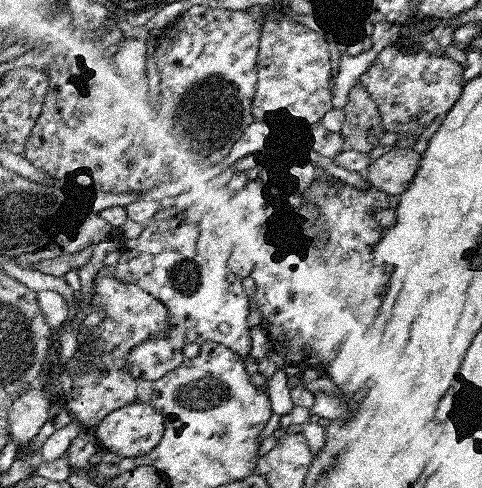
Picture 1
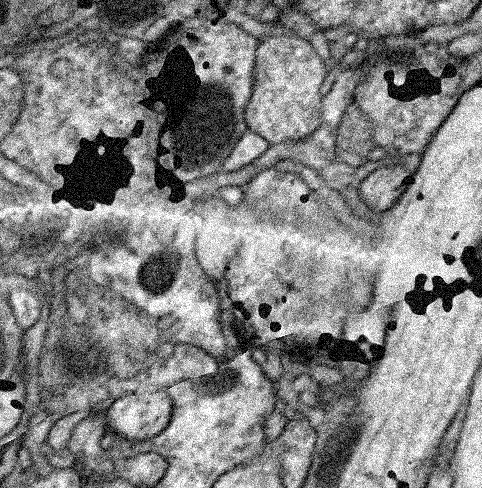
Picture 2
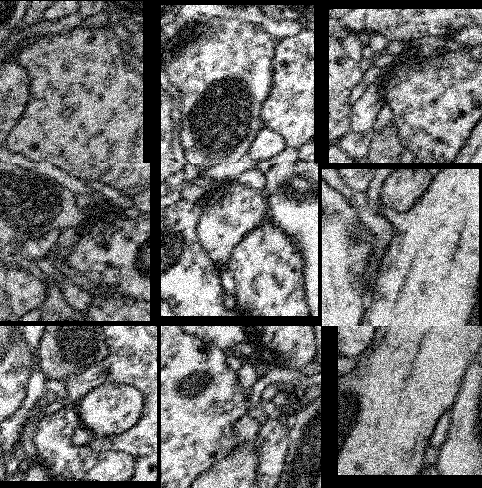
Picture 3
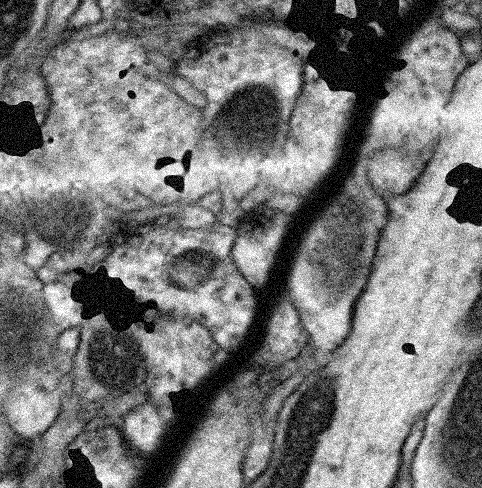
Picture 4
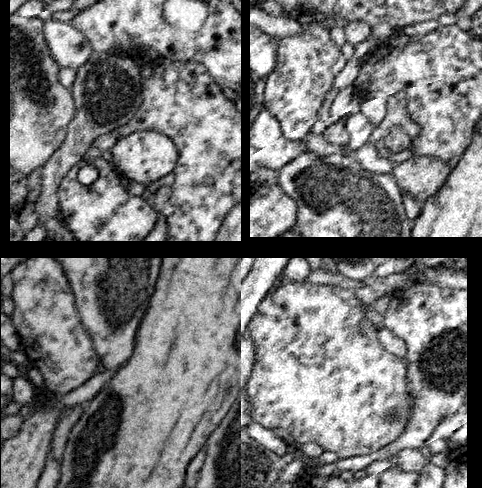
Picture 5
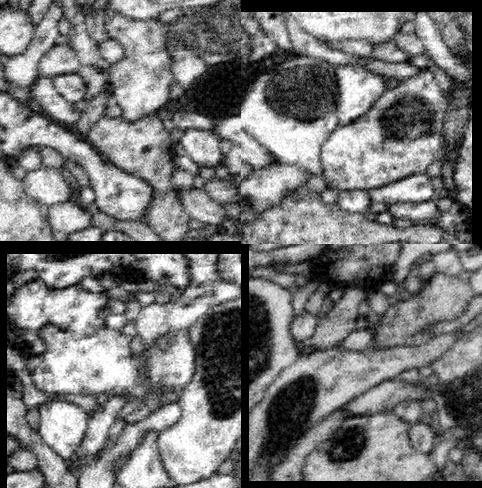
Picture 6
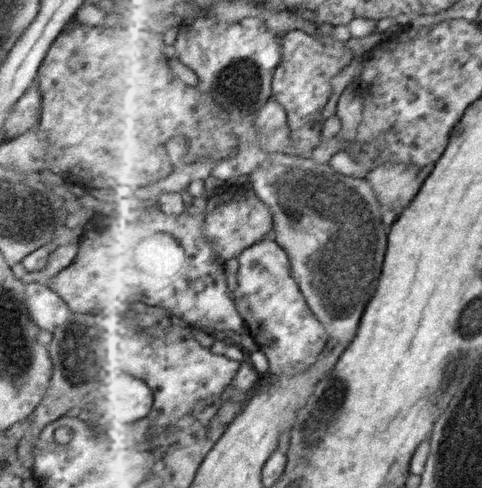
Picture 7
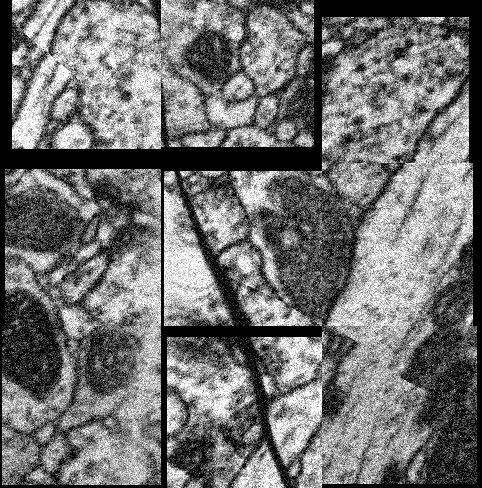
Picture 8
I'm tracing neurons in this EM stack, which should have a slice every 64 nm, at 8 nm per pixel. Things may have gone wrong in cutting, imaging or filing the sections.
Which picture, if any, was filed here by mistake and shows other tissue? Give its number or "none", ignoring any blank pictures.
6

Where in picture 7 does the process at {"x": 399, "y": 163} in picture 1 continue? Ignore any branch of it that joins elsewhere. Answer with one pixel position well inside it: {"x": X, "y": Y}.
{"x": 396, "y": 186}

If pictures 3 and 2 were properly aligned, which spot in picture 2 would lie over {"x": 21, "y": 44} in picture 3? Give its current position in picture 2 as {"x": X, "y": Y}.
{"x": 13, "y": 50}

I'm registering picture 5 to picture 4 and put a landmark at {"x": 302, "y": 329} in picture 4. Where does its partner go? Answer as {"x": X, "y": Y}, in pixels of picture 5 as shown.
{"x": 93, "y": 354}

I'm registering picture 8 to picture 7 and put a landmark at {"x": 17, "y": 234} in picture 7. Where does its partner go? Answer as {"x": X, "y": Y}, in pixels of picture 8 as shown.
{"x": 47, "y": 248}

